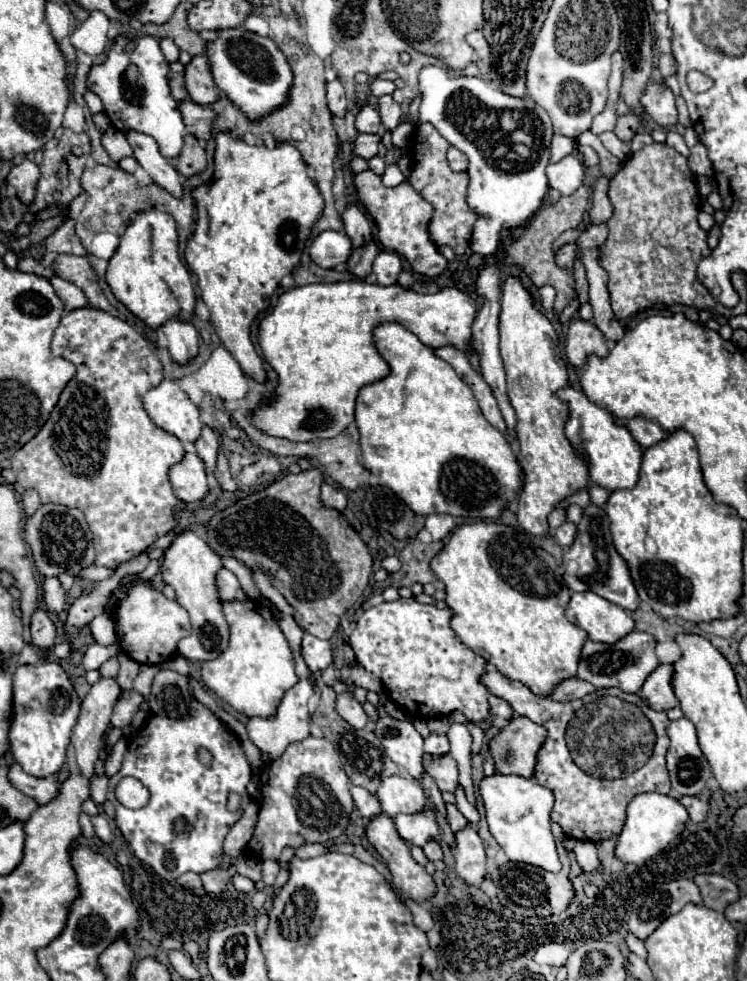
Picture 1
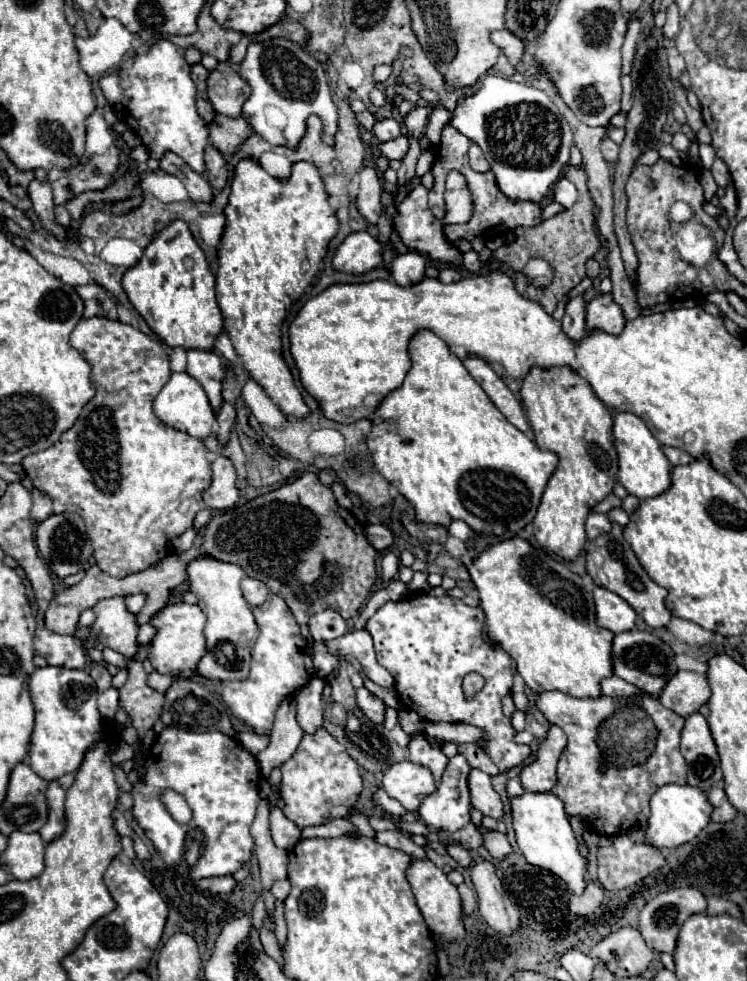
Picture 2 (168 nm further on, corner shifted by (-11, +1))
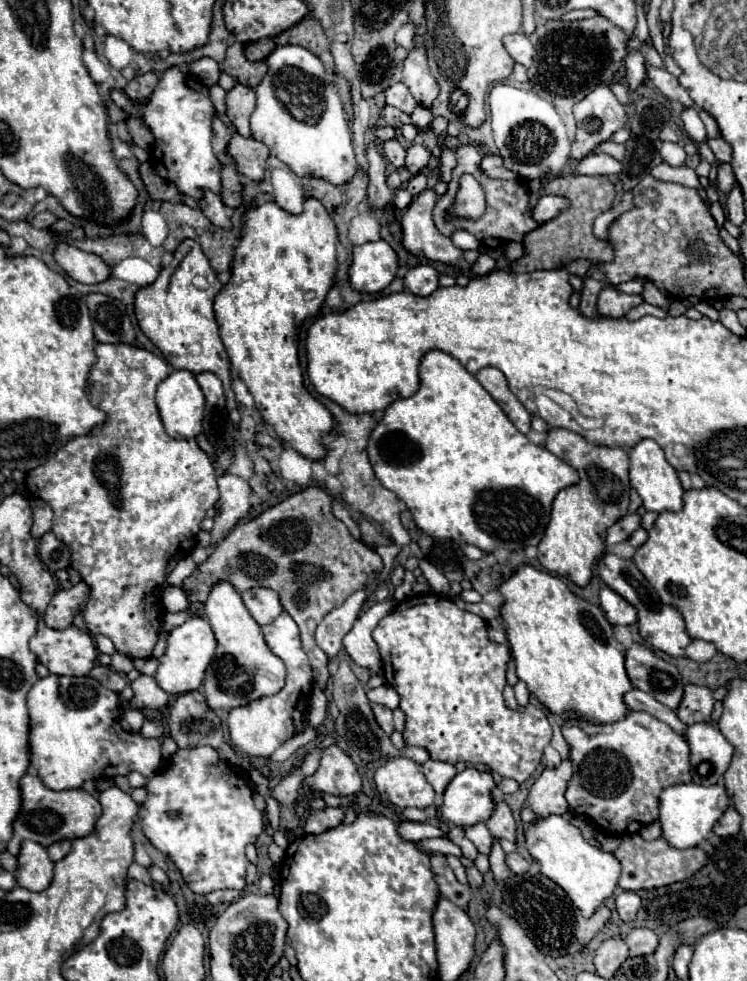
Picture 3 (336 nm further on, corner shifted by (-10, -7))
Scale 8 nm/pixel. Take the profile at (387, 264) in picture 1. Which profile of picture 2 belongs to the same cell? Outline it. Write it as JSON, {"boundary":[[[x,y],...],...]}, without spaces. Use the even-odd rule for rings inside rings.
{"boundary":[[[406,252],[392,260],[390,276],[398,286],[412,286],[424,278],[426,260],[418,252]]]}

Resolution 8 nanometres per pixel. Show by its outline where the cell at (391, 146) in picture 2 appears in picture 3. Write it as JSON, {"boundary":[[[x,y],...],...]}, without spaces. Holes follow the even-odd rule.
{"boundary":[[[413,144],[413,146],[407,150],[405,168],[407,168],[411,174],[419,174],[423,168],[427,168],[429,160],[431,160],[431,152],[429,152],[425,146]]]}

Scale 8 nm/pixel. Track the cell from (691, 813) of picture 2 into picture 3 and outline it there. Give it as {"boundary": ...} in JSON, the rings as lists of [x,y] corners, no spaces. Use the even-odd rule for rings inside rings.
{"boundary":[[[675,784],[663,790],[661,796],[661,808],[659,808],[659,822],[663,828],[663,838],[675,846],[675,848],[693,848],[697,846],[713,828],[713,824],[725,814],[729,808],[731,798],[725,790],[725,786],[711,784],[711,786],[701,786],[701,784]]]}

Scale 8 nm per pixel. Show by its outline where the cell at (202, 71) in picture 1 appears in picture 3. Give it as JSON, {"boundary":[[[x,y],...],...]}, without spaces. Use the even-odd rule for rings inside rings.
{"boundary":[[[237,84],[233,90],[227,92],[227,116],[233,120],[237,126],[239,134],[245,138],[251,138],[251,128],[249,128],[249,118],[255,110],[255,92],[249,86]]]}

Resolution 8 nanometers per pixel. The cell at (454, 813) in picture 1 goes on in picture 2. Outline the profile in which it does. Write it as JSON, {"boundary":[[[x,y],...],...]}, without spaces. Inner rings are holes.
{"boundary":[[[478,826],[478,832],[482,834],[484,848],[492,854],[492,858],[502,860],[512,850],[508,840],[506,840],[506,836],[502,832],[498,832],[498,830],[486,830],[484,826]]]}

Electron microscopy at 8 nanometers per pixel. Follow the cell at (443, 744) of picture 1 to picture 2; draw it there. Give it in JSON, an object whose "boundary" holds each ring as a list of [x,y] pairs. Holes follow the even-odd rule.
{"boundary":[[[456,754],[454,758],[450,758],[450,762],[446,766],[442,780],[438,784],[438,790],[422,800],[418,814],[420,814],[420,820],[426,824],[426,828],[432,834],[438,834],[438,832],[452,834],[470,822],[470,796],[468,796],[468,784],[466,784],[468,772],[470,772],[470,766],[468,766],[466,758],[462,754]]]}

